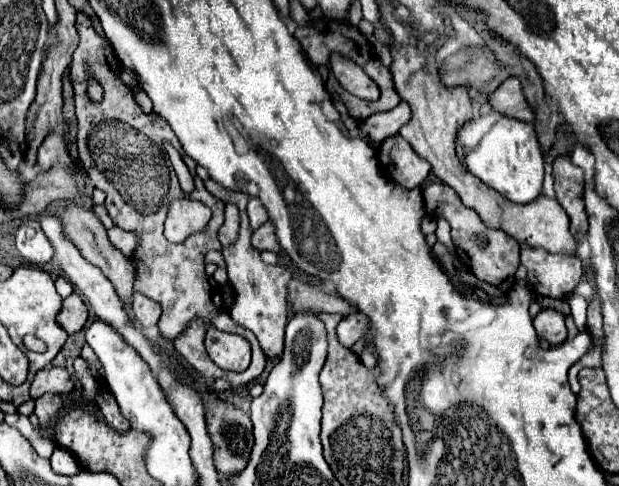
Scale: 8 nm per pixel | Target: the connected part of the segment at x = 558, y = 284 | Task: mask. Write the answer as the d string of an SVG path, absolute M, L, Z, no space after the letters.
M523 248L521 264L527 268L529 290L551 298L569 296L583 274L583 266L577 256L549 254L541 248Z

